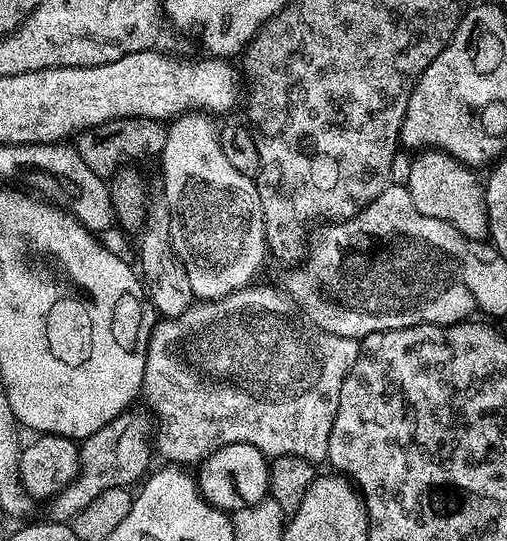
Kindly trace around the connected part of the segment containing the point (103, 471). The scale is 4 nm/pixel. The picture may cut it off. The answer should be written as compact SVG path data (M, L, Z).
M136 411L122 413L117 419L105 423L101 431L83 438L79 451L79 474L59 494L50 498L50 520L55 523L70 523L76 515L85 511L101 491L121 487L126 489L144 480L148 472L147 464L153 457L153 445L149 440L149 421L146 416L141 417Z

